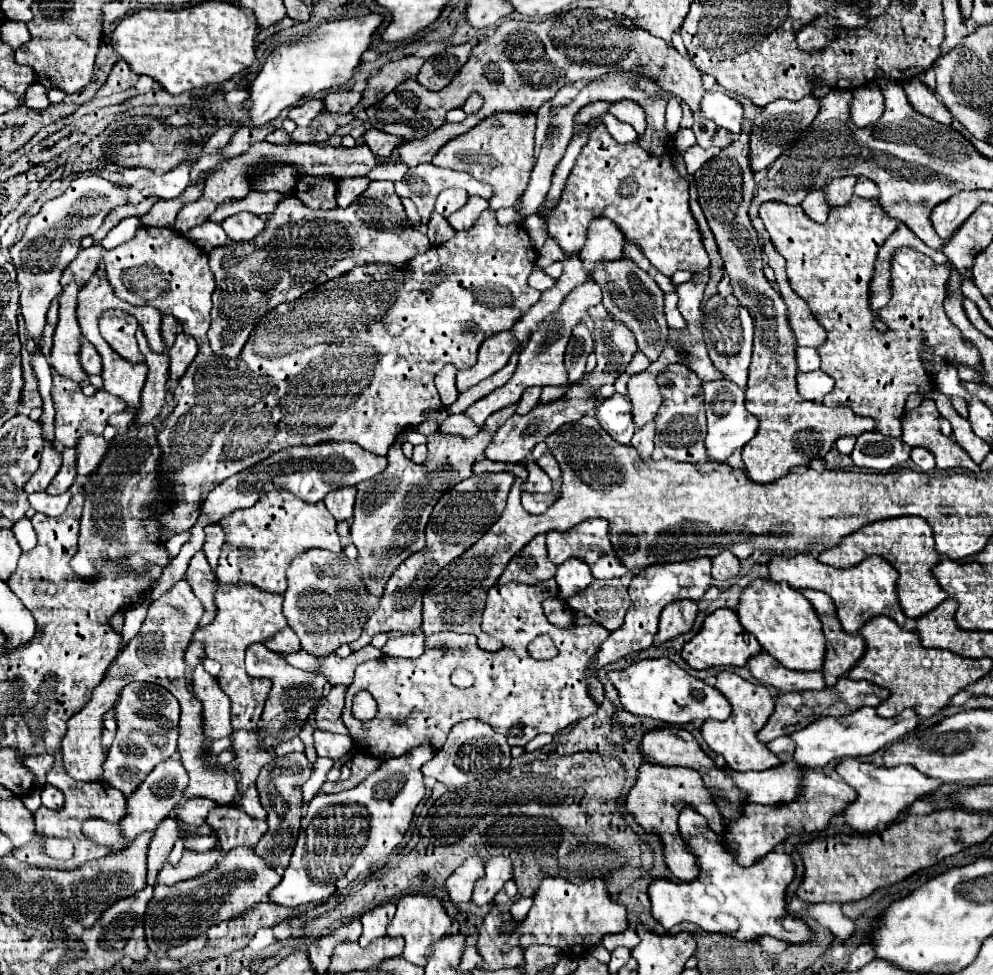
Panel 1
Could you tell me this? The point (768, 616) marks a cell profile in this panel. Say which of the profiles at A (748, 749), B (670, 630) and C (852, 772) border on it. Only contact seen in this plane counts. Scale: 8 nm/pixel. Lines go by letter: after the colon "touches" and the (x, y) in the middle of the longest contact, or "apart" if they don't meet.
A: apart
B: apart
C: apart

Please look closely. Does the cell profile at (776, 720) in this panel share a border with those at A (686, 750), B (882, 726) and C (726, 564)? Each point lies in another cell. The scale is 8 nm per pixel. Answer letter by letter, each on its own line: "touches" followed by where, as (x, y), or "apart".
A: apart
B: touches (833, 716)
C: apart

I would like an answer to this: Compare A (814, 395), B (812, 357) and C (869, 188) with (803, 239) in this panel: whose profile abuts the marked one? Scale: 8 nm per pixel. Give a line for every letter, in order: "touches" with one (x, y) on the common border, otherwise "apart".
A: touches (833, 385)
B: touches (819, 357)
C: touches (865, 197)

